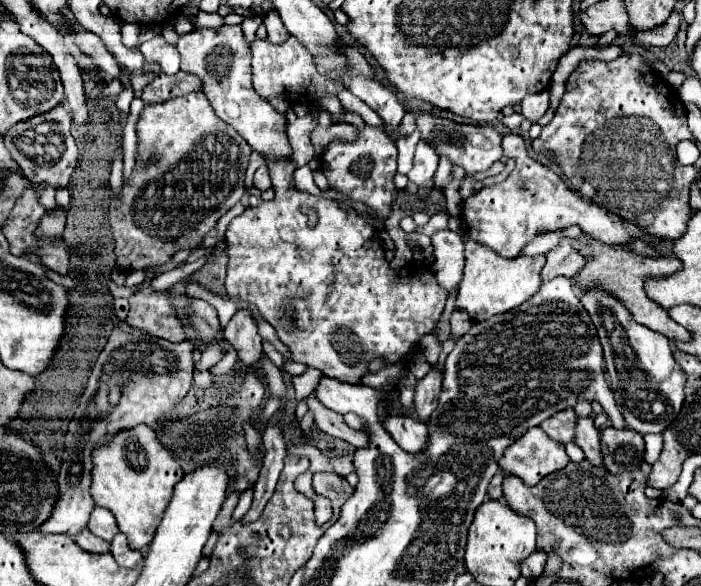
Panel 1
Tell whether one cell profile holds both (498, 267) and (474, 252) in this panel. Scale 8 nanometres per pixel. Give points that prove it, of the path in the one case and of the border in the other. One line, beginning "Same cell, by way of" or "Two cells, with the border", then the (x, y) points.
Same cell, by way of (488, 255)

